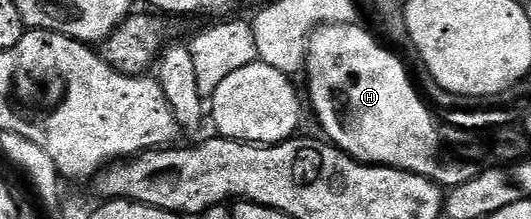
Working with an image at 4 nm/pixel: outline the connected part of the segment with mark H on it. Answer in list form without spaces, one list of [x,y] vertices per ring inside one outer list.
[[[355,22],[351,23],[326,23],[323,27],[318,27],[308,38],[307,54],[304,56],[303,70],[308,73],[308,95],[306,91],[306,99],[312,102],[312,111],[316,114],[316,119],[320,122],[320,127],[325,131],[327,142],[337,146],[344,151],[352,159],[356,159],[360,163],[371,163],[381,167],[397,167],[403,171],[409,171],[415,175],[421,175],[427,179],[432,179],[439,183],[441,188],[451,189],[462,185],[466,181],[470,181],[478,174],[477,168],[472,168],[470,164],[463,163],[460,159],[451,159],[442,146],[442,135],[438,130],[436,131],[436,123],[432,120],[432,115],[428,112],[426,104],[420,100],[420,95],[416,92],[416,87],[412,84],[412,79],[408,76],[406,68],[400,64],[400,59],[396,55],[391,55],[370,32],[364,27],[356,27]]]

